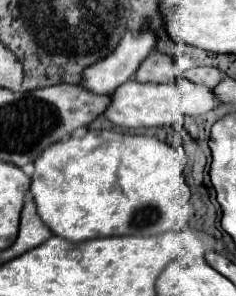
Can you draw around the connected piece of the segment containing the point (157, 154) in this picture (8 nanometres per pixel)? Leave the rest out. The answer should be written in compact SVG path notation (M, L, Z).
M87 131L83 137L69 137L65 141L49 145L37 159L35 159L35 181L31 177L31 195L35 189L35 205L37 213L43 219L43 223L53 231L53 235L59 235L67 241L87 241L95 237L109 237L109 235L159 235L173 227L179 213L185 209L189 201L189 187L185 183L185 153L173 149L169 143L163 143L149 135L123 135L117 131Z

